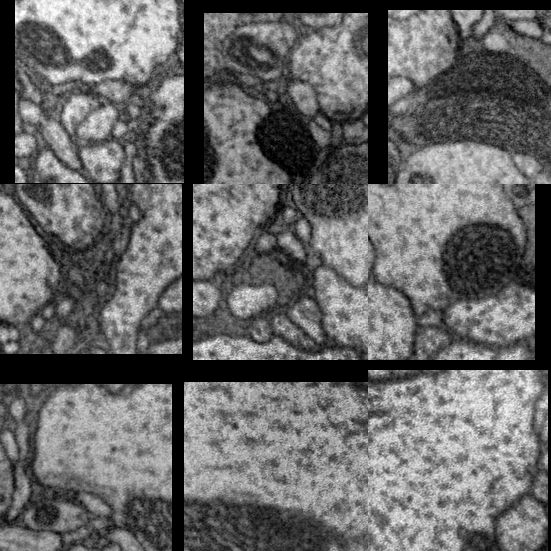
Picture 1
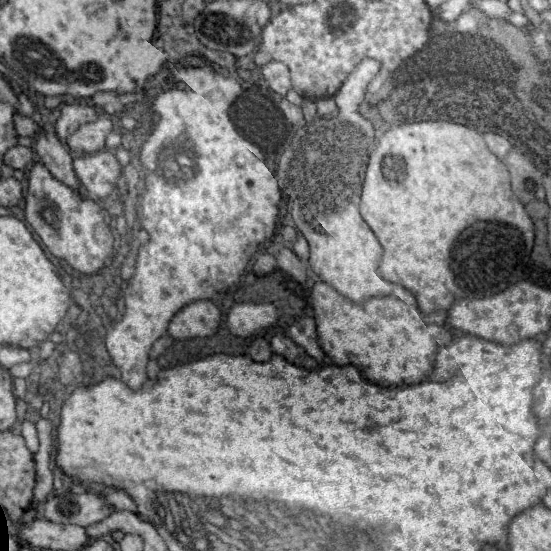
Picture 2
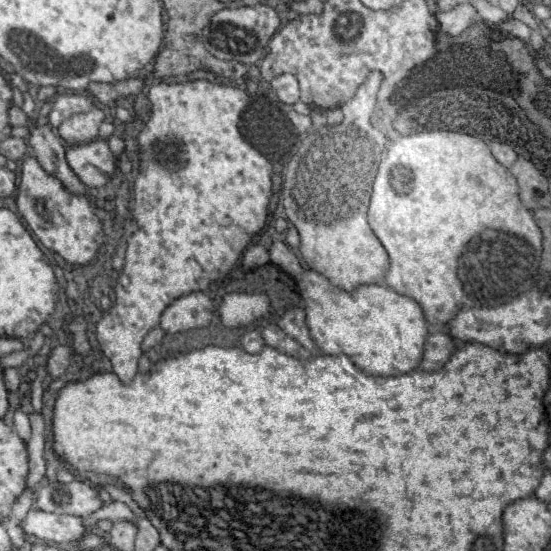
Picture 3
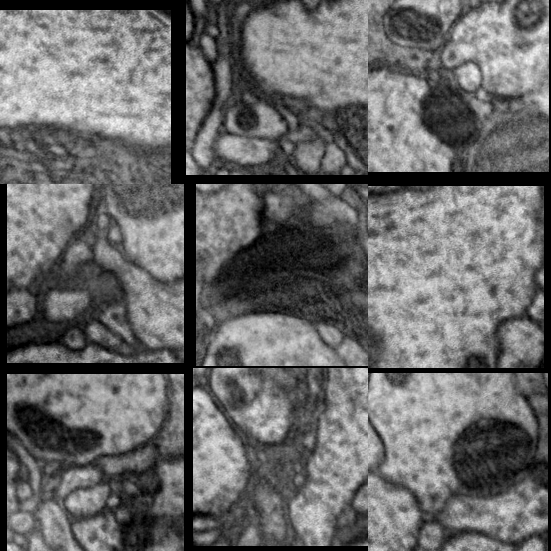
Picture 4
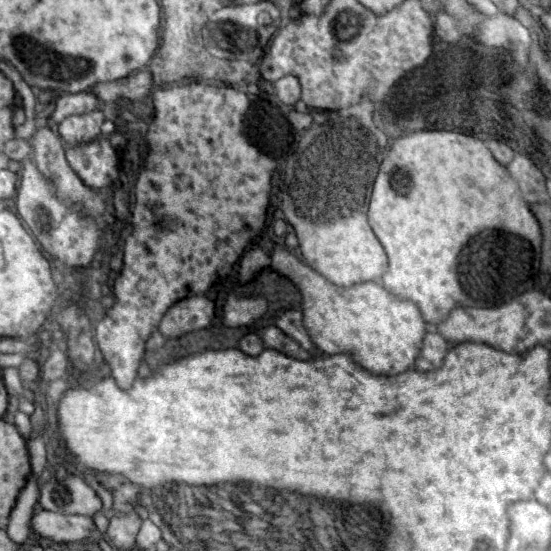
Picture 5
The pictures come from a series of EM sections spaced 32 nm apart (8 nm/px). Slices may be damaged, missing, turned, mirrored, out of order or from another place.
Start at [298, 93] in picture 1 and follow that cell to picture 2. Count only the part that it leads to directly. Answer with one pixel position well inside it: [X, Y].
[279, 78]

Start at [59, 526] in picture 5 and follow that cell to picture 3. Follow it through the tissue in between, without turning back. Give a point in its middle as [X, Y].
[57, 529]

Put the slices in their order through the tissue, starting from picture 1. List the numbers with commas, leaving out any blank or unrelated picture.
1, 2, 3, 4, 5

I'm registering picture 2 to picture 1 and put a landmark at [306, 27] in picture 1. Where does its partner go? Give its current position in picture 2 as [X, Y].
[278, 4]

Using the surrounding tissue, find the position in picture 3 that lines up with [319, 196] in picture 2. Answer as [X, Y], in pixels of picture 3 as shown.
[327, 206]

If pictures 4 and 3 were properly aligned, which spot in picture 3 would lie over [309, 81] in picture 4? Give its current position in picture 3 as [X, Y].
[123, 458]

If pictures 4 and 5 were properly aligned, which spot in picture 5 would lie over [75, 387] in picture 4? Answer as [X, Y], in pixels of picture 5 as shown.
[69, 14]

